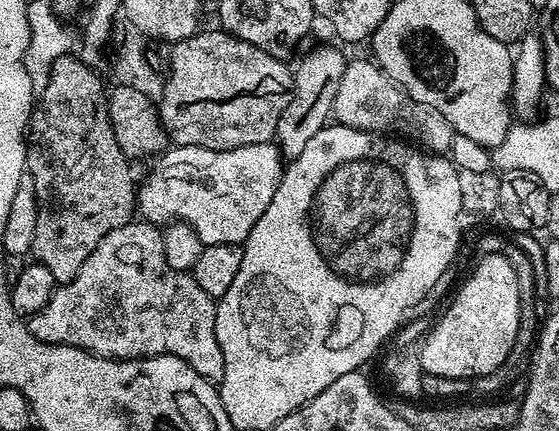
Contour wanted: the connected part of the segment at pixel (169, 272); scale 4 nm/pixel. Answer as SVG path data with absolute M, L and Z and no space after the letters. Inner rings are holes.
M132 222L117 230L109 230L109 234L105 234L105 238L101 238L101 242L97 242L97 250L93 250L93 254L89 254L89 258L85 258L85 266L81 266L81 270L77 270L77 278L73 278L68 284L56 287L53 298L49 298L45 307L29 318L29 327L32 334L46 344L72 344L93 353L94 356L104 356L114 360L137 360L144 356L176 356L189 362L189 366L193 366L193 370L197 370L197 374L201 374L206 380L219 382L222 381L225 374L225 362L221 354L221 346L217 342L215 306L216 301L209 294L205 294L205 290L201 290L201 286L197 286L194 275L190 271L174 269L166 261L162 231L153 224Z

